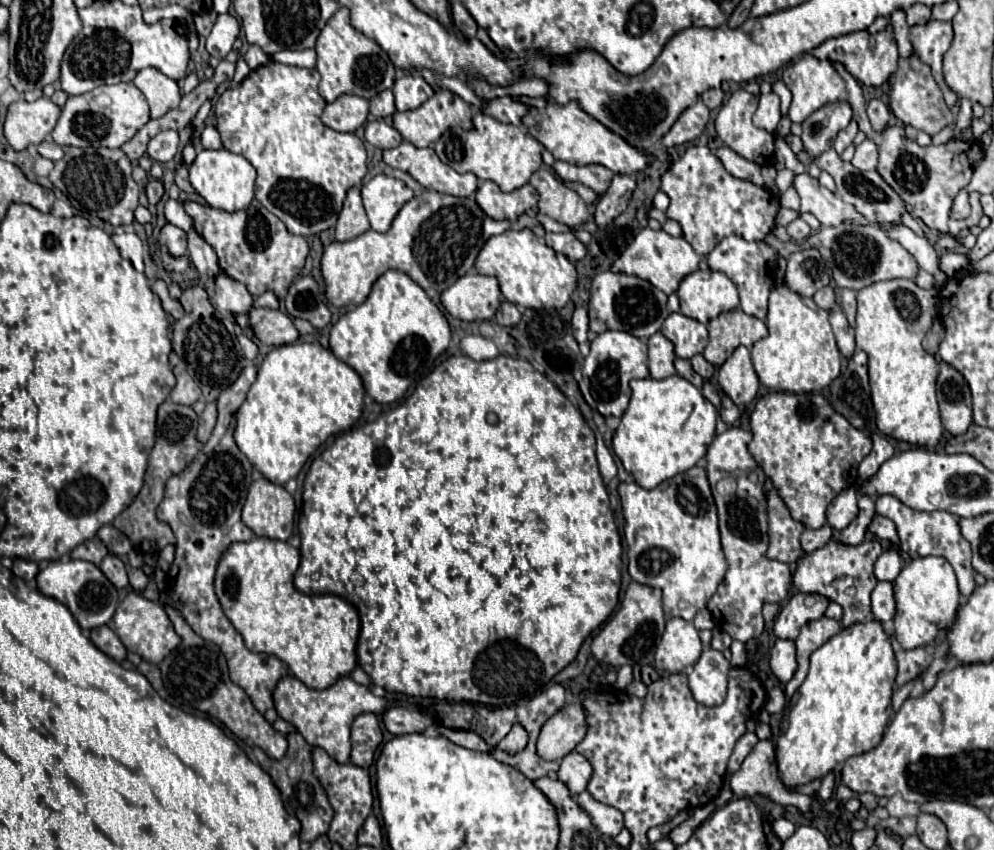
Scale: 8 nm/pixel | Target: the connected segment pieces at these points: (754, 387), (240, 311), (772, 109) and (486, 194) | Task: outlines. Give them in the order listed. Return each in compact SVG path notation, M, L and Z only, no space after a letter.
M738 347L724 361L718 371L718 383L736 405L748 405L756 399L760 379L752 367L750 351L746 347Z
M226 275L216 277L214 291L216 291L214 305L220 311L230 311L234 315L248 315L254 307L254 297L248 293L248 289L244 285L238 285L238 281Z
M768 93L760 97L758 111L754 113L754 125L774 133L780 123L780 97L776 93Z
M488 181L488 183L480 183L476 191L476 201L488 217L498 219L498 221L502 219L514 221L518 215L526 213L538 203L538 193L530 183L518 191L504 193L500 191L498 185Z

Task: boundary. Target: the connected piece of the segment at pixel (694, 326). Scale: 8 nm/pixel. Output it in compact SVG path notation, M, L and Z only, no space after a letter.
M670 313L662 325L662 335L674 343L676 357L690 359L704 351L708 345L708 331L702 323L682 315Z

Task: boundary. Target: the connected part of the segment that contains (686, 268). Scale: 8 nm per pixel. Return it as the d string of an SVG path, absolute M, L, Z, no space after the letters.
M646 227L634 237L634 241L626 247L626 251L614 261L612 271L638 275L638 277L650 281L660 291L664 291L666 295L670 295L680 287L684 277L698 271L698 263L700 263L700 255L692 249L692 245L684 237L672 237L662 229L654 231L654 229Z

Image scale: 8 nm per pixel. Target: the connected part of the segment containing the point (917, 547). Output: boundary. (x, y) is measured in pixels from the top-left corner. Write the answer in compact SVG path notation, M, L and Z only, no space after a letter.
M880 495L876 499L876 513L882 517L888 517L896 523L898 527L898 535L900 535L900 547L912 557L924 557L924 555L940 555L944 559L950 561L950 565L954 567L954 573L958 577L958 587L960 593L964 597L968 597L976 583L974 583L974 569L970 565L970 543L962 537L960 525L958 525L958 517L946 511L932 511L932 513L924 513L924 511L914 511L910 507L906 507L900 499L896 499L894 495Z

